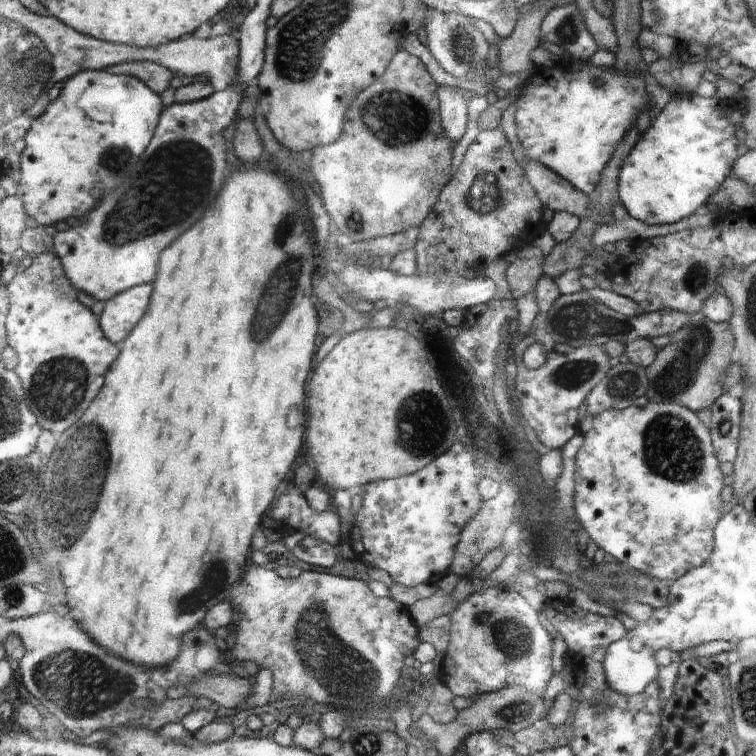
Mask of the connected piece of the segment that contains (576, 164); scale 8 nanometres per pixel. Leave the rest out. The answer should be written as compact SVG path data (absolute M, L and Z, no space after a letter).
M572 60L563 65L565 70L560 72L560 74L544 76L544 74L538 70L532 78L528 78L526 84L521 86L522 94L519 94L518 99L515 101L517 106L515 113L516 135L526 157L530 158L530 160L540 162L542 166L546 166L546 168L552 170L552 172L559 173L559 175L566 181L570 182L576 190L580 190L580 192L589 195L601 179L602 170L604 170L604 167L608 164L612 152L614 152L616 146L622 142L622 138L624 138L624 134L628 132L628 128L636 122L636 119L638 118L638 115L641 114L644 106L646 106L646 104L648 104L653 98L646 91L643 75L631 73L630 76L620 76L617 72L615 76L606 76L606 68L602 68L602 66L594 66L594 64L591 64L588 61Z

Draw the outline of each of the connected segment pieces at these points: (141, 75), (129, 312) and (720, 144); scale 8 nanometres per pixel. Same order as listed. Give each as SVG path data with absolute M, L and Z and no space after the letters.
M150 61L122 62L107 70L112 74L128 75L140 79L158 95L170 87L174 74L162 64Z
M141 284L106 301L100 326L112 342L118 345L126 340L134 326L142 320L142 314L146 314L149 308L152 290L152 284Z
M687 91L682 96L671 98L651 121L644 136L632 148L620 169L618 199L630 217L647 225L671 225L690 216L699 206L708 202L708 198L711 198L720 188L720 184L729 177L732 164L738 158L737 142L734 138L735 126L728 120L728 112L733 105L731 99L705 98Z

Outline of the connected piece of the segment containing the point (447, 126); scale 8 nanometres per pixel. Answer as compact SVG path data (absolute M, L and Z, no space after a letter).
M438 85L436 88L442 128L444 128L444 134L454 143L462 138L467 127L469 98L466 98L463 92L463 89L454 85Z

